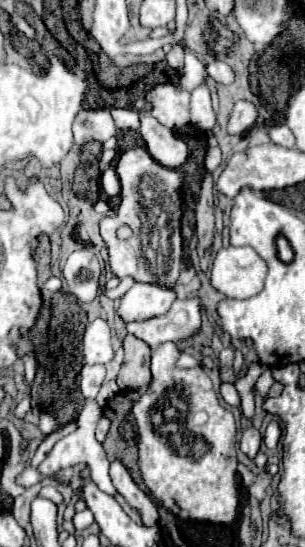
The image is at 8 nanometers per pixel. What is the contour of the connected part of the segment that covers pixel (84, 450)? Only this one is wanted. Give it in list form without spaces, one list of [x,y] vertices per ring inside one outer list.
[[[89,400],[85,404],[85,408],[81,410],[79,418],[77,418],[77,430],[65,438],[61,438],[53,448],[51,452],[47,452],[45,460],[39,464],[39,470],[43,474],[53,474],[57,470],[65,470],[69,466],[75,466],[75,464],[87,464],[91,468],[91,476],[93,476],[93,482],[99,486],[99,490],[107,492],[107,494],[115,494],[115,486],[111,484],[111,478],[109,478],[109,460],[105,456],[105,450],[103,446],[95,440],[95,426],[97,426],[97,420],[101,416],[101,408],[95,400]]]

